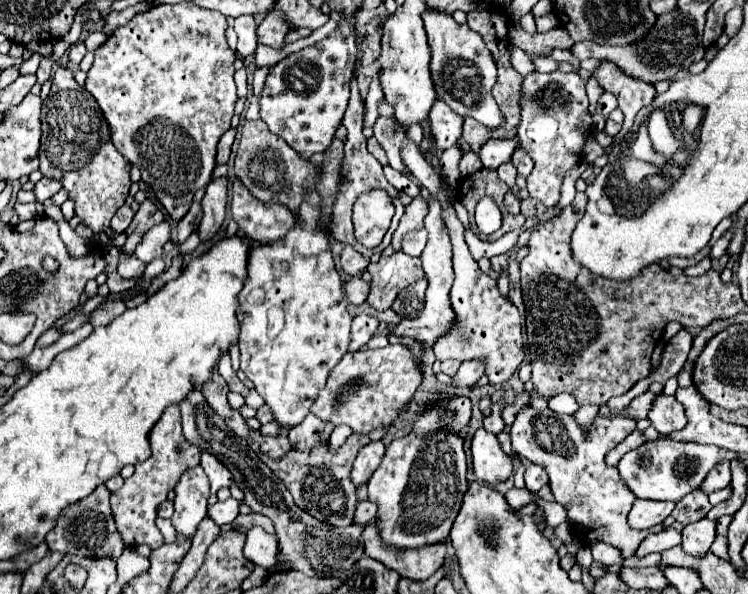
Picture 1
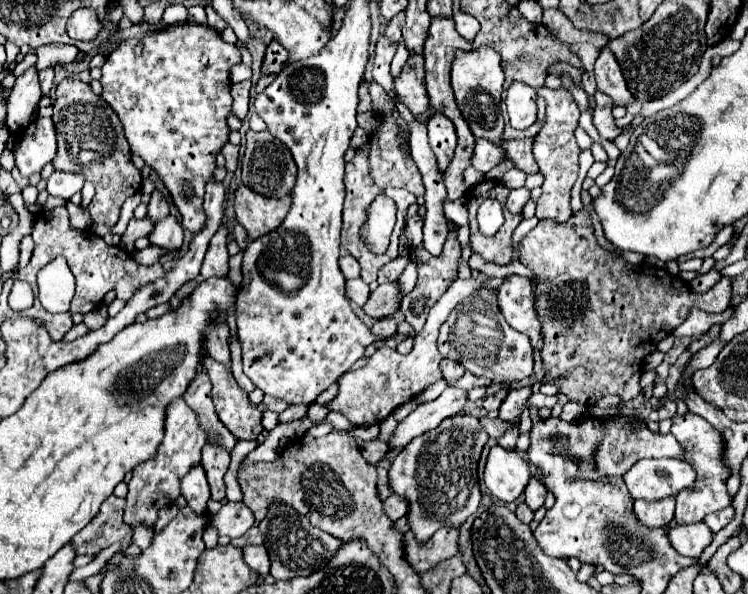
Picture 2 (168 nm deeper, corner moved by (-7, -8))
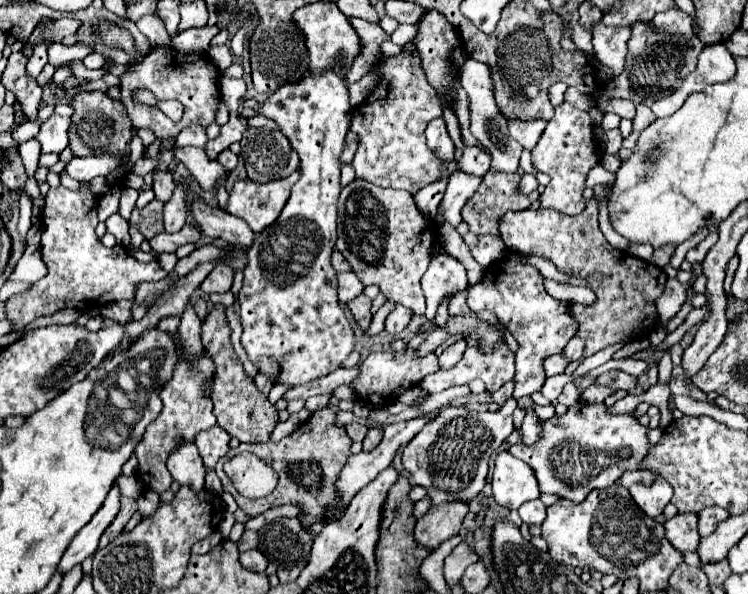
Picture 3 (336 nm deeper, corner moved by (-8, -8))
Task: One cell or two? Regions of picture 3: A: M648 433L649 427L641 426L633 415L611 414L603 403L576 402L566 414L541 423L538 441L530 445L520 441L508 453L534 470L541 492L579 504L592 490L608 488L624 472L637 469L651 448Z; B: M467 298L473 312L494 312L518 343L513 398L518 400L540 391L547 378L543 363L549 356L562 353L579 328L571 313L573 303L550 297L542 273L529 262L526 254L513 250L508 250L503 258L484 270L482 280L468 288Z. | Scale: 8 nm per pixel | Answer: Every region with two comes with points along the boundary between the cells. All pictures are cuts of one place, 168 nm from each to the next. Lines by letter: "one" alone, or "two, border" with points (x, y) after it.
A: one
B: one

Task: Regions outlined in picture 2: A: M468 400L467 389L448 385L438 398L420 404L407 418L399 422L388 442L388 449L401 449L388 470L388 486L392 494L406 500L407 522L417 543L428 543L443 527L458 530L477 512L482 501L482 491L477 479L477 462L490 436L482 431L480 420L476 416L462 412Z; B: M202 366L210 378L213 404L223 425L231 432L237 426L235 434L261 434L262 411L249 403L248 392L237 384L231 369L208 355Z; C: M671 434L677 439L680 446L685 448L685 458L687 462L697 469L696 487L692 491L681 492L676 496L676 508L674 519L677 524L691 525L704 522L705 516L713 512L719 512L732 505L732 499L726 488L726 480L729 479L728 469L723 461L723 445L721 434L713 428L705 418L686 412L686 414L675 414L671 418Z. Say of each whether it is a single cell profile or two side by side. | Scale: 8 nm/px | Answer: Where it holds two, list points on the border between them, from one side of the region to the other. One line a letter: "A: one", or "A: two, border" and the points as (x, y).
A: two, border (462, 412), (448, 415), (435, 427), (417, 435), (401, 449)
B: one
C: one

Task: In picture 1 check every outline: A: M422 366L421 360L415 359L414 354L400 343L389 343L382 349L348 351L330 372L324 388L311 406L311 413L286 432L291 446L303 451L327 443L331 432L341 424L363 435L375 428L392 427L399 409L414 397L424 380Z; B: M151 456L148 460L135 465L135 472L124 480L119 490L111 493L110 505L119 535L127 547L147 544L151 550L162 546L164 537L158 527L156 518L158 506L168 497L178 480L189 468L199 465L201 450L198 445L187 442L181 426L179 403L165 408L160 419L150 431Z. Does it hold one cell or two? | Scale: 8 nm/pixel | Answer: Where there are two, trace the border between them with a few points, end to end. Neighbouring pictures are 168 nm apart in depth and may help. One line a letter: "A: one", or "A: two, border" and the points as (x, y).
A: two, border (311, 413), (325, 421), (329, 421), (335, 426)
B: one

